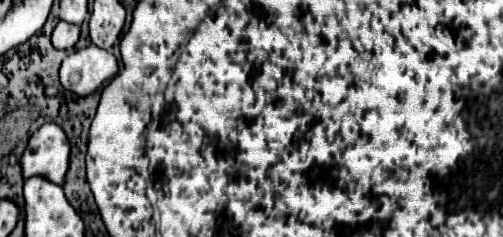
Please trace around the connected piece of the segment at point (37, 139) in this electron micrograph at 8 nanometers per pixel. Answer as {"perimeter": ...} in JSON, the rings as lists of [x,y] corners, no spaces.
{"perimeter":[[[45,123],[31,135],[21,157],[23,179],[39,175],[63,187],[65,173],[69,169],[69,153],[71,143],[65,131],[55,123]]]}

